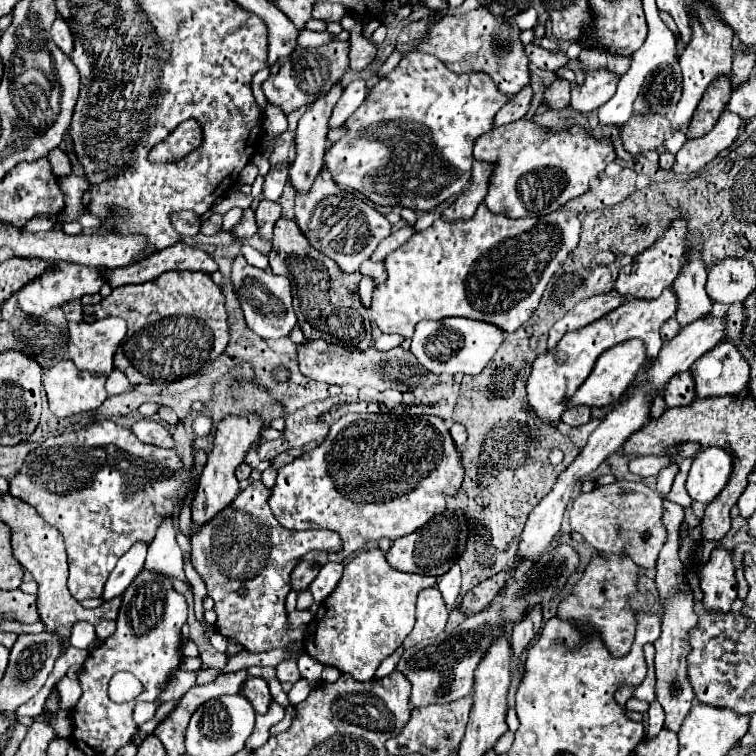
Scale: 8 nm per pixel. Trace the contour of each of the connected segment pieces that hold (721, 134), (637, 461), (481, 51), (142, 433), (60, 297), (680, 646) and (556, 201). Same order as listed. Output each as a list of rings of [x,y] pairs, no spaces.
[[[723,111],[717,125],[699,139],[691,139],[683,145],[683,149],[675,155],[675,165],[673,165],[673,173],[683,175],[683,173],[697,173],[701,171],[709,161],[713,161],[723,149],[727,149],[739,129],[741,129],[741,119],[737,119],[737,115]]]
[[[633,457],[629,461],[629,471],[639,477],[657,477],[663,467],[667,467],[671,461],[669,457]]]
[[[479,7],[461,17],[441,19],[435,25],[431,25],[431,29],[427,27],[427,19],[407,25],[399,33],[397,49],[403,53],[409,53],[409,51],[429,53],[439,61],[443,61],[445,67],[455,73],[483,71],[495,81],[495,85],[503,93],[515,95],[525,85],[529,85],[529,59],[519,41],[519,33],[521,31],[513,21],[495,17],[489,9]]]
[[[139,419],[131,427],[131,431],[143,443],[165,447],[165,449],[175,449],[175,441],[173,441],[169,429],[163,427],[161,423],[157,423],[157,421],[153,421],[153,419]]]
[[[57,263],[57,271],[47,271],[41,281],[29,283],[29,287],[17,293],[17,305],[25,315],[45,315],[53,307],[61,307],[65,303],[77,301],[85,295],[93,295],[101,289],[101,277],[97,267],[81,267],[77,263]]]
[[[663,501],[665,513],[663,513],[663,523],[667,527],[667,543],[661,549],[661,555],[657,559],[657,589],[661,595],[661,605],[663,605],[663,625],[661,625],[661,637],[653,643],[655,645],[655,697],[661,703],[665,711],[665,723],[663,729],[667,731],[679,731],[683,719],[689,715],[693,707],[693,691],[689,687],[689,681],[685,679],[685,655],[689,653],[689,643],[685,643],[689,629],[693,623],[697,623],[697,615],[693,613],[693,595],[685,587],[683,571],[681,571],[681,559],[679,559],[679,527],[683,521],[683,507],[671,501]]]
[[[533,117],[495,127],[489,135],[481,135],[475,143],[473,157],[493,165],[489,193],[483,203],[491,213],[511,219],[541,217],[561,209],[567,201],[587,193],[589,181],[597,177],[607,163],[617,159],[609,137],[597,139],[579,123],[549,131],[535,123]]]

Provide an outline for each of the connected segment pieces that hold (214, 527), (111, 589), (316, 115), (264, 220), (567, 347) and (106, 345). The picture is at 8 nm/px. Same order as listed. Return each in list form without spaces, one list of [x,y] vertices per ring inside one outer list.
[[[253,481],[245,491],[239,491],[225,511],[197,529],[191,539],[193,567],[205,581],[207,595],[215,601],[215,629],[223,637],[235,639],[251,653],[285,648],[287,643],[303,641],[306,626],[294,630],[285,628],[288,619],[285,600],[291,591],[289,575],[307,551],[341,549],[337,533],[291,531],[279,525],[267,503],[269,495],[271,491],[261,481]]]
[[[135,543],[119,561],[117,561],[117,567],[111,571],[109,579],[107,579],[107,585],[105,585],[105,591],[101,595],[103,601],[109,601],[117,595],[121,595],[129,583],[137,577],[137,573],[143,569],[143,563],[145,563],[145,555],[147,555],[147,545],[145,543]]]
[[[337,83],[335,87],[331,87],[331,91],[327,95],[323,95],[321,99],[317,99],[299,119],[297,125],[297,135],[295,135],[295,149],[297,149],[297,157],[291,165],[289,171],[289,179],[291,179],[291,187],[295,193],[309,193],[309,187],[313,185],[313,181],[317,179],[317,175],[323,169],[323,151],[327,147],[327,131],[329,131],[329,119],[333,113],[333,107],[337,105],[337,101],[341,99],[343,93],[343,85]]]
[[[263,197],[263,199],[259,201],[259,207],[257,207],[257,211],[255,211],[255,217],[257,217],[259,233],[261,233],[265,239],[271,239],[271,237],[273,237],[275,221],[281,217],[281,205]]]
[[[667,289],[657,299],[629,299],[621,307],[611,311],[609,315],[601,317],[597,323],[591,323],[589,327],[585,327],[583,331],[565,335],[553,351],[539,355],[533,361],[533,367],[531,367],[533,371],[527,379],[529,407],[535,411],[537,419],[541,419],[545,425],[561,423],[561,413],[567,409],[567,401],[575,395],[575,391],[589,377],[597,357],[605,349],[609,349],[621,341],[637,337],[637,339],[645,341],[647,355],[655,357],[663,347],[663,341],[659,337],[659,327],[667,319],[675,317],[677,305],[679,305],[679,299],[677,299],[675,291],[667,291]]]
[[[107,317],[95,323],[69,323],[69,357],[81,371],[109,375],[113,371],[113,355],[127,333],[125,319]]]

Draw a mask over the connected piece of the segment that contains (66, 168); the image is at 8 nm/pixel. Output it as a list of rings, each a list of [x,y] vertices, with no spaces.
[[[53,149],[49,155],[47,155],[51,167],[53,167],[53,173],[57,177],[67,177],[71,173],[71,161],[69,157],[61,151],[61,149]]]

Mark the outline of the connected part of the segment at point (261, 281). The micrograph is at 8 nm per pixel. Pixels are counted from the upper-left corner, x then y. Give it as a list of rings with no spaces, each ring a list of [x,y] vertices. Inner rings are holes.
[[[237,255],[233,261],[233,273],[231,281],[239,293],[243,315],[247,321],[247,327],[263,337],[263,339],[279,339],[279,337],[289,337],[293,327],[297,325],[295,311],[291,307],[291,283],[289,279],[283,279],[279,275],[273,275],[269,271],[257,269],[247,265],[243,255]]]

